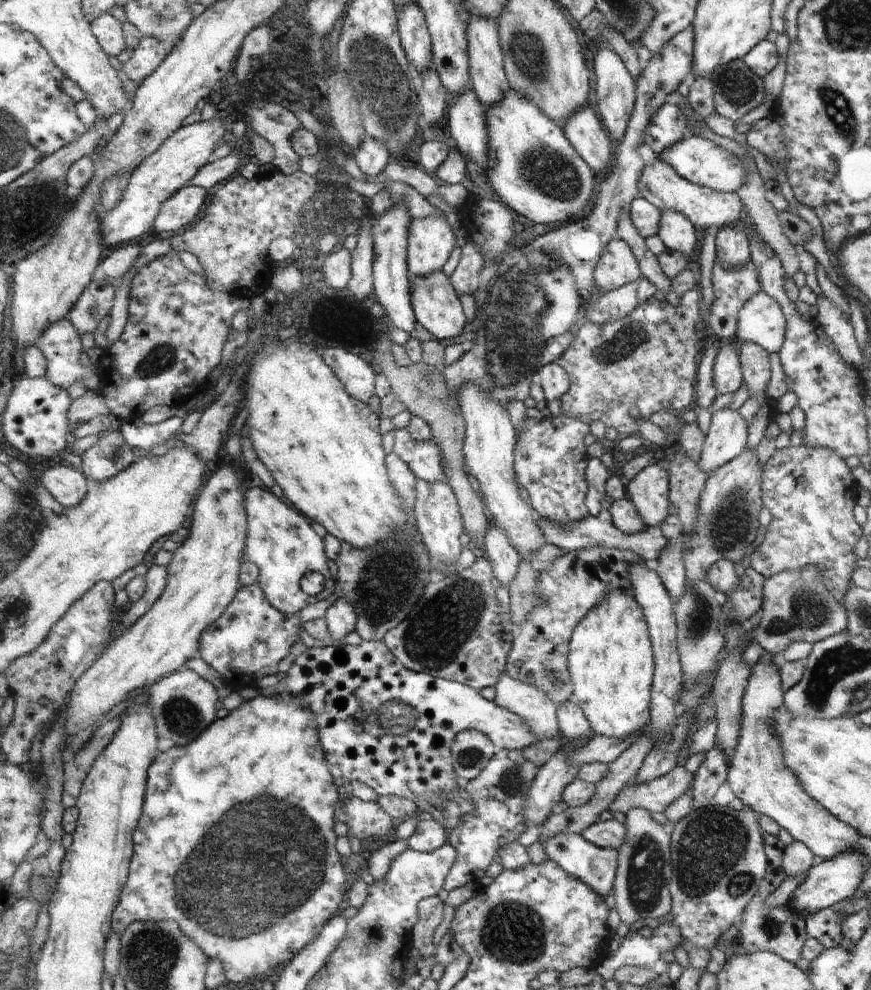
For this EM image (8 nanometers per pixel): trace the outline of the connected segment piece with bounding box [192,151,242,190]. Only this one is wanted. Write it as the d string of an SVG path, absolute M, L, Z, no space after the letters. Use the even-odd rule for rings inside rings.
M232 151L223 159L213 160L205 165L199 174L196 174L192 180L193 184L205 188L205 190L211 190L219 182L228 181L237 170L240 170L239 160L241 160L241 156L237 151Z

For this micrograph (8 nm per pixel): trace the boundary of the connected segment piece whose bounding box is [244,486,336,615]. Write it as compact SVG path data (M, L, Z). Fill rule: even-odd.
M263 486L248 489L248 516L248 545L245 546L244 558L259 566L261 576L258 585L277 610L283 614L298 615L309 604L325 600L335 592L335 580L327 566L325 542L313 530L309 517L305 518L300 510L285 504ZM309 571L320 572L324 577L324 587L315 596L301 590L301 578Z

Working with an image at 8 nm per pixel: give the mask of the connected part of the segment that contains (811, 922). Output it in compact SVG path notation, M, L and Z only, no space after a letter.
M823 908L815 914L801 916L804 922L805 932L809 938L817 940L823 948L833 948L841 942L840 919L837 913L830 908Z

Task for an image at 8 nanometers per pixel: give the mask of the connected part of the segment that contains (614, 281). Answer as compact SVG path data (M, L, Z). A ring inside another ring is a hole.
M615 238L607 244L595 268L595 282L604 291L611 292L644 276L632 246Z

